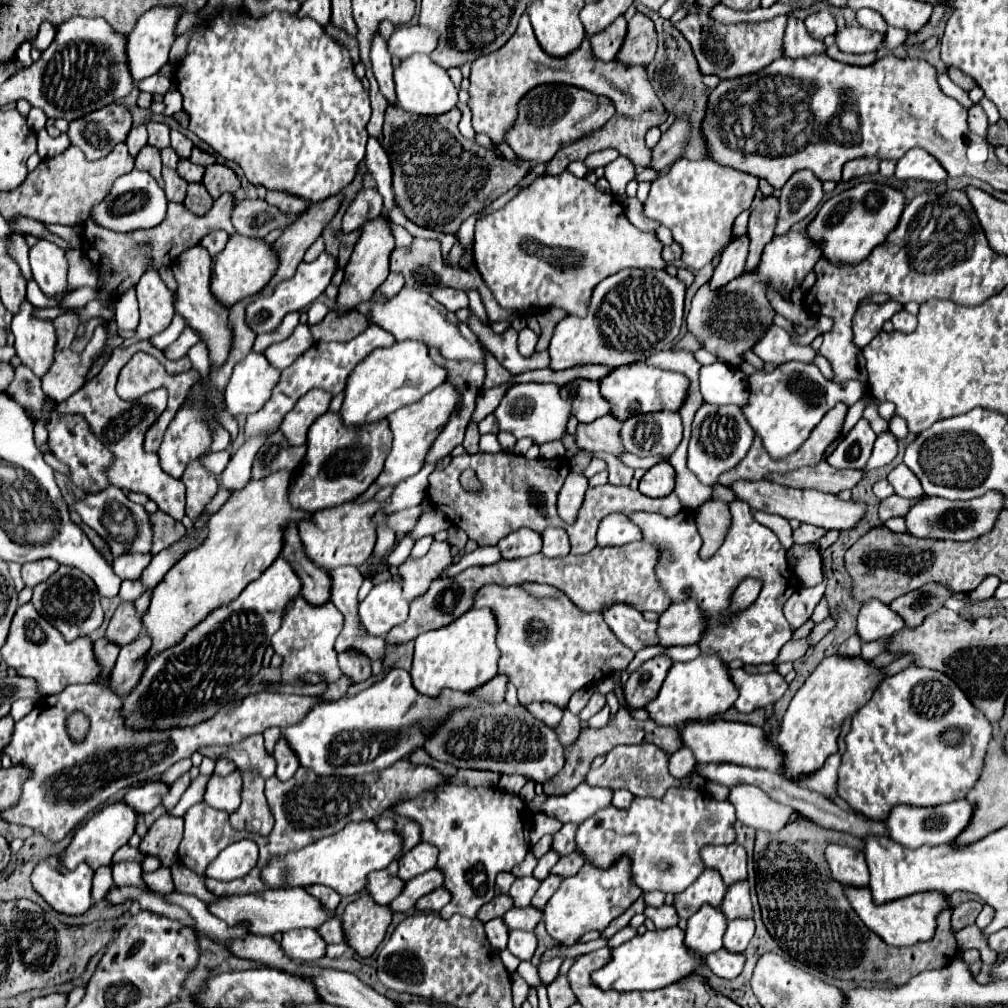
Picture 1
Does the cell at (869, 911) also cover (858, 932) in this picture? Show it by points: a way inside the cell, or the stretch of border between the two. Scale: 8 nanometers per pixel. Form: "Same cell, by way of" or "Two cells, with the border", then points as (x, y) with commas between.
Two cells, with the border (841, 884), (841, 890), (847, 896), (852, 909), (856, 911), (864, 925), (874, 931), (874, 933), (877, 933), (888, 945), (904, 948), (915, 943)

